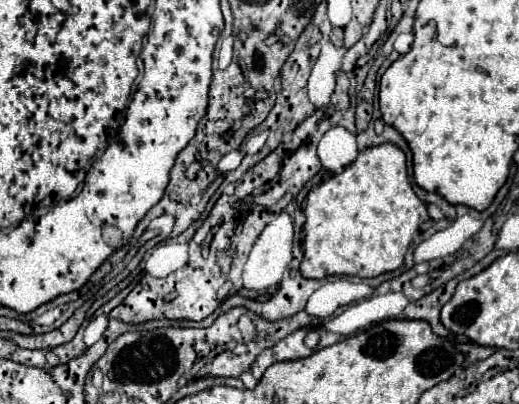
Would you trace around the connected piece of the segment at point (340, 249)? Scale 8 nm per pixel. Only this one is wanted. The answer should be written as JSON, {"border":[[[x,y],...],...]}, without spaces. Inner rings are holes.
{"border":[[[379,144],[365,148],[353,164],[343,172],[333,174],[321,186],[313,188],[305,200],[305,240],[301,274],[305,278],[325,278],[333,274],[373,278],[383,272],[393,272],[403,266],[405,252],[419,226],[429,220],[427,206],[417,198],[407,176],[407,158],[395,144]]]}

